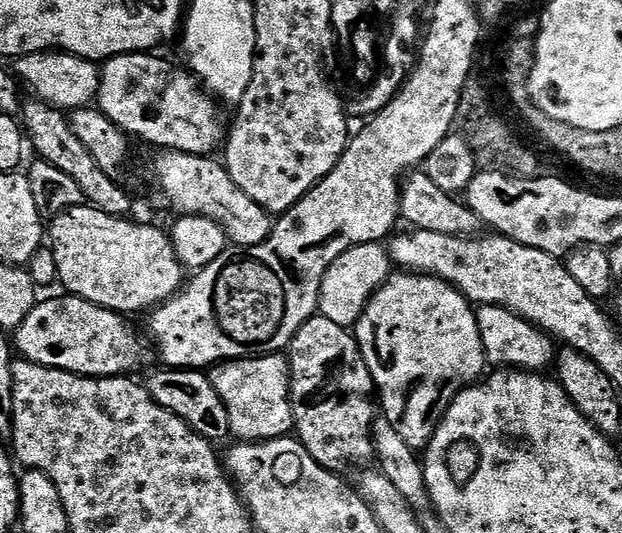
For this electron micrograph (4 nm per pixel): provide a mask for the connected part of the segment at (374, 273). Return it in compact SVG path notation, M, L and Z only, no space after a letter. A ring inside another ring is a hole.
M383 242L359 243L346 249L346 253L342 253L342 257L338 257L338 261L334 261L330 269L326 269L326 277L322 281L320 290L319 314L334 321L334 325L355 328L364 306L393 271L393 259L389 255L389 248Z

